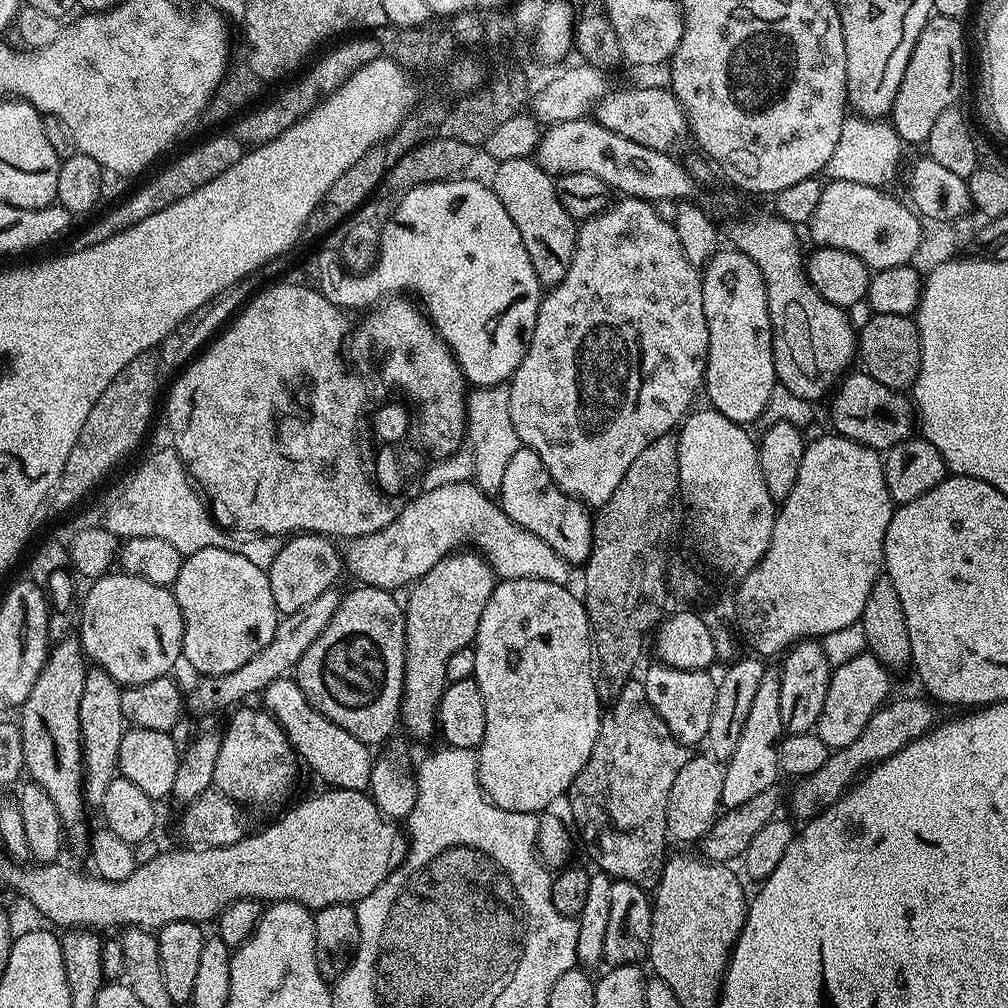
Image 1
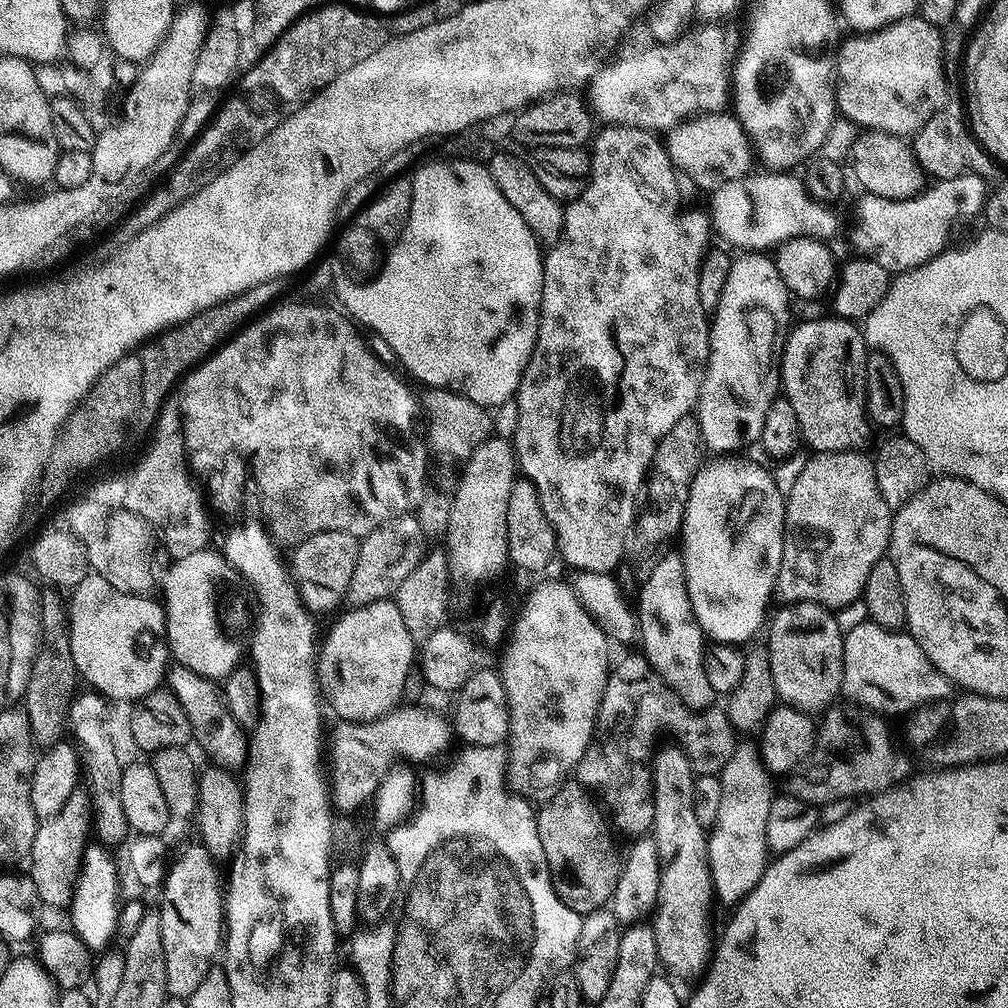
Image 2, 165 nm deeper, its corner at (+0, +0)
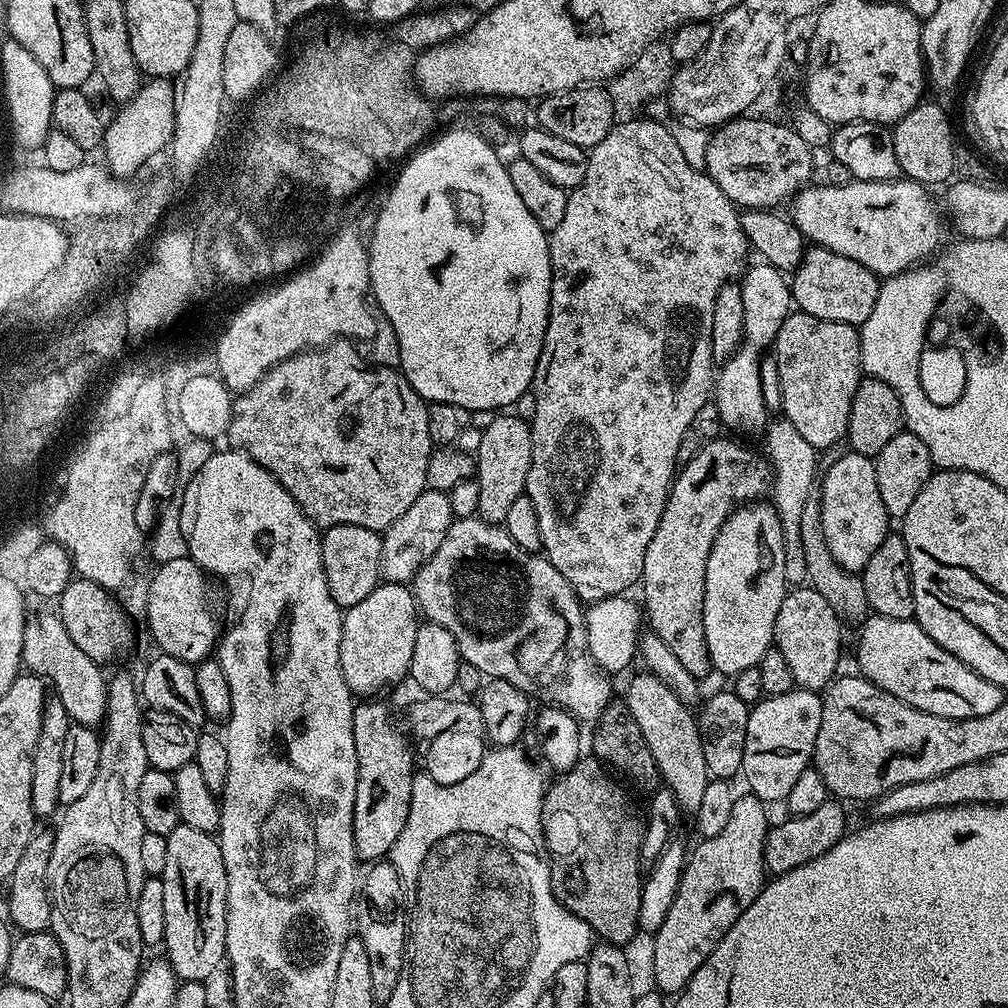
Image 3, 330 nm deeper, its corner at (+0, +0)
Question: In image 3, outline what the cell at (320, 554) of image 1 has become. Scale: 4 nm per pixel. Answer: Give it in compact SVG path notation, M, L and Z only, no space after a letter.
M339 524L333 528L323 529L320 549L322 570L326 574L326 586L330 590L330 598L334 598L334 602L341 610L358 606L358 602L362 602L362 598L366 598L366 594L373 592L376 585L381 583L381 533L362 526Z

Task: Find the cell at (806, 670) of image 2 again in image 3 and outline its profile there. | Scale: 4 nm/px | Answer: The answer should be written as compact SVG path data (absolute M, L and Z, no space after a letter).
M796 586L785 595L776 619L774 646L780 651L782 658L786 658L786 666L790 666L795 687L820 692L827 689L828 685L837 679L836 667L840 664L840 627L842 627L842 621L837 616L834 606L830 606L830 602L826 602L826 598L822 598L822 594L818 594L816 588Z

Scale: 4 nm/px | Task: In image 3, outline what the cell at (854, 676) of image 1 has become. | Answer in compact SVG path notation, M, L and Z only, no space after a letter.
M872 614L859 628L860 641L856 644L859 675L926 714L938 714L947 720L973 720L994 714L1006 699L1005 689L994 686L994 682L970 670L966 662L954 658L950 650L938 646L915 619L899 620Z

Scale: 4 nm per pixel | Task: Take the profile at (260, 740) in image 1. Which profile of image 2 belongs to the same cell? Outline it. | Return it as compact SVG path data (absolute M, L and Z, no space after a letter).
M176 666L167 673L166 684L178 698L182 710L186 710L195 743L200 743L201 750L212 759L209 761L229 770L243 769L248 759L250 740L245 729L241 728L240 723L230 714L217 681L194 674L189 668Z

